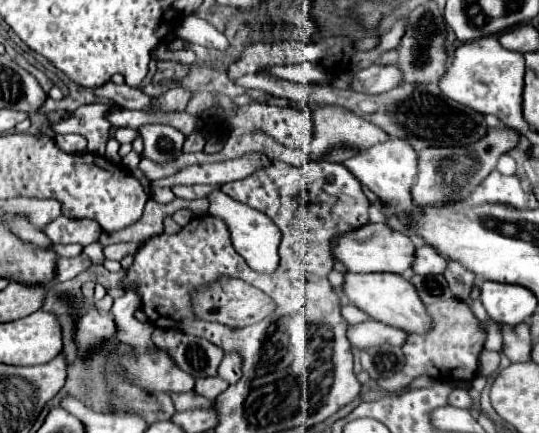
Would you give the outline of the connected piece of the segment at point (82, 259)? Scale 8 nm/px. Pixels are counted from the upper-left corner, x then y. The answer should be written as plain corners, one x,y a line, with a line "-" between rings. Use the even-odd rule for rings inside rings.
83,252
75,258
59,258
57,260
57,276
55,280
57,282
65,282
65,280
71,280
75,278
77,274
81,274
83,270
91,268
93,266
93,260

